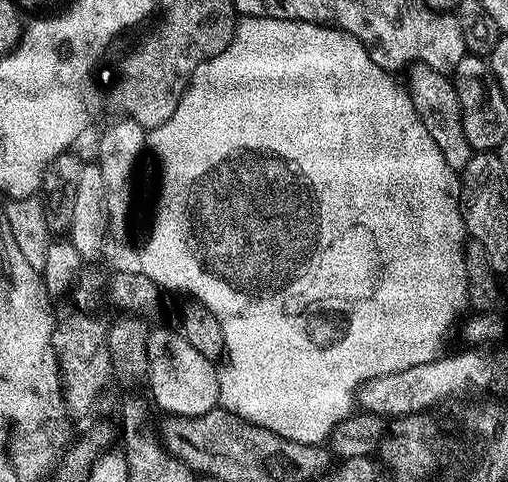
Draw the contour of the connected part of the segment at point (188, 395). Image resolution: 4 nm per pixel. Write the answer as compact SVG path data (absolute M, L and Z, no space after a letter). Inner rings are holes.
M159 327L147 336L147 377L151 383L150 398L164 407L167 415L203 415L207 410L214 410L219 397L219 372L216 364L205 362L197 349L191 351L193 345L189 341L179 343L178 330L170 331L167 327ZM179 371L191 371L191 379L171 379L171 375L179 375Z

